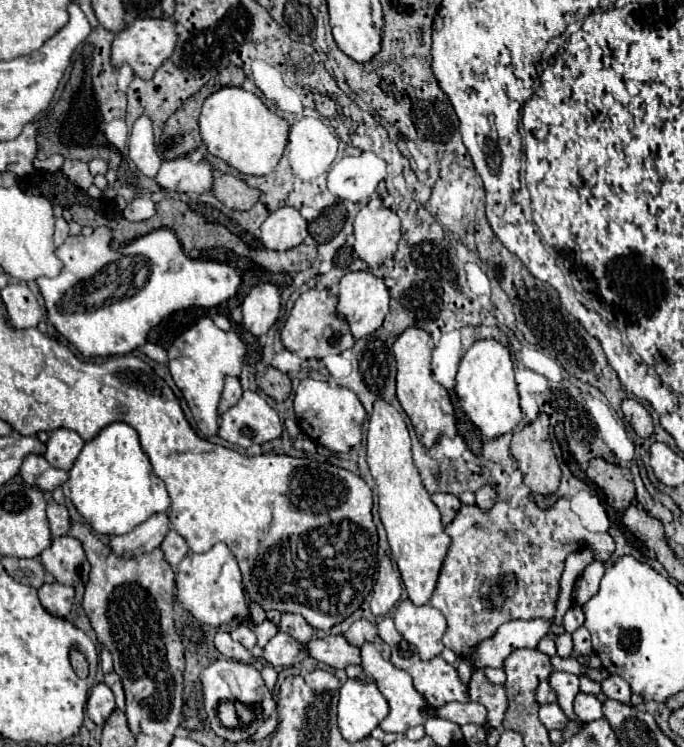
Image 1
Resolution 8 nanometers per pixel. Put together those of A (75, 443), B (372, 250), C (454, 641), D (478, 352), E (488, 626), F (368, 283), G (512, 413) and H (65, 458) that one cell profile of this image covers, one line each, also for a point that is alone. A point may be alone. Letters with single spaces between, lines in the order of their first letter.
A H
B
C E
D G
F

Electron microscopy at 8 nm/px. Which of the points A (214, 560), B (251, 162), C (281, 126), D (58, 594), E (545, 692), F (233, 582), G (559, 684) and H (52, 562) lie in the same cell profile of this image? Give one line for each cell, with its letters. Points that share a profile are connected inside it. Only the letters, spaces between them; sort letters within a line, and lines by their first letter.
A F
B C
D
E
G
H

